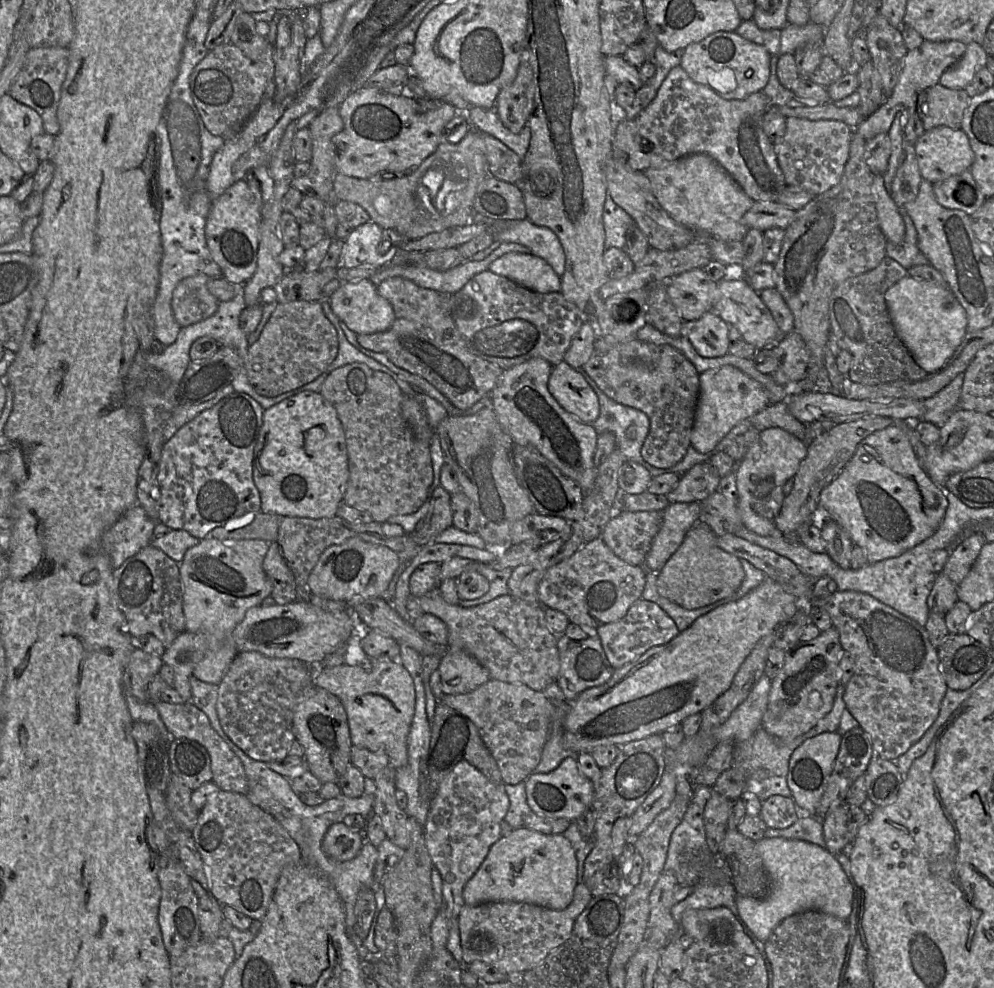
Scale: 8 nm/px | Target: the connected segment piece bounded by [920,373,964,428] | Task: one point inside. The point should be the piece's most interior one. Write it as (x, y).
(938, 408)

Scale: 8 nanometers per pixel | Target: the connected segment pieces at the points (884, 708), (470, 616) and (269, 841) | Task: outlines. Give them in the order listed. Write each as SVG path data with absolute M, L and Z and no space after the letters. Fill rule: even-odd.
M735 534L717 537L718 546L739 559L747 560L767 577L775 580L783 590L797 598L799 611L811 613L812 607L826 611L838 630L840 643L853 663L853 676L845 686L843 700L846 709L870 735L873 756L895 761L916 743L938 717L940 705L947 690L940 669L937 649L931 644L924 626L883 604L869 594L857 591L836 591L826 597L814 597L814 579L802 573L789 559L774 551L753 544Z
M439 593L412 596L410 599L415 601L425 613L437 616L445 622L449 633L446 649L462 650L470 654L488 669L491 679L524 684L542 692L551 682L556 681L560 669L557 636L547 626L543 607L532 606L511 594L468 608L447 603Z
M222 791L214 793L199 812L192 830L195 847L204 863L210 894L221 905L228 905L252 920L262 921L271 903L282 869L302 862L298 844L284 827L269 813L249 801L246 795Z

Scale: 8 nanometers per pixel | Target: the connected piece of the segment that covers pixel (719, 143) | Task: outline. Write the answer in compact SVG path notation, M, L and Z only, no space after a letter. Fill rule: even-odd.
M677 66L669 72L653 101L636 118L618 121L612 138L613 156L625 158L632 170L643 172L649 167L661 167L686 155L705 154L717 161L753 201L776 202L786 182L778 165L774 145L762 128L763 114L770 106L763 91L741 100L723 99L709 87L692 81Z

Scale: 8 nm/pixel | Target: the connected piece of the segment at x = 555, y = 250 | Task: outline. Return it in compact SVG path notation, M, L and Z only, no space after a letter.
M526 218L521 221L495 221L490 224L489 232L485 234L491 234L494 239L489 247L498 241L501 243L518 243L528 247L531 251L531 254L542 258L551 266L551 268L560 278L562 277L565 271L565 254L558 237L549 228L537 226Z

